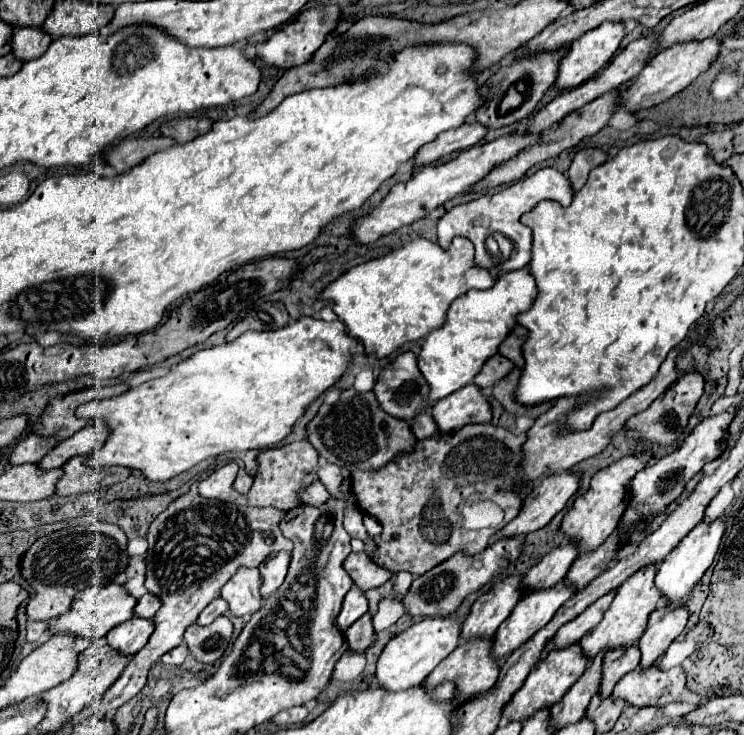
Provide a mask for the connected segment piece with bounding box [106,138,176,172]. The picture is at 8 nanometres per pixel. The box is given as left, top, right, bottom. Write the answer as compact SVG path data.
M126 138L108 152L106 160L108 160L110 166L116 168L116 172L128 172L134 166L142 164L154 152L166 150L166 148L174 146L174 144L176 142L172 138L148 138L148 140Z

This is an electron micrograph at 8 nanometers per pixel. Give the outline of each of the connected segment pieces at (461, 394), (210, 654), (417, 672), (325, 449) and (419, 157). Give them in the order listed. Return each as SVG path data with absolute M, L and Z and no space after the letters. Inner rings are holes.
M468 384L454 392L454 396L438 400L432 416L440 432L454 432L464 424L488 424L492 420L492 406L476 384Z
M226 616L216 618L210 626L200 626L200 624L192 624L186 634L184 640L188 644L190 654L204 664L214 664L216 660L220 660L224 656L224 652L228 650L230 642L232 642L232 622Z
M424 618L412 624L402 634L394 636L382 650L376 664L378 686L386 692L402 692L402 690L420 686L422 680L458 646L460 624L462 622L448 620L448 618Z
M354 388L340 392L336 400L326 400L318 414L308 422L306 430L310 444L326 462L338 464L350 472L384 468L398 454L412 452L416 444L416 436L406 420L382 412L374 392L358 394Z
M466 122L456 130L446 130L434 142L430 142L418 150L418 154L412 160L412 166L426 166L448 154L454 154L456 150L472 148L474 144L478 144L484 138L484 134L486 134L486 128L476 122Z

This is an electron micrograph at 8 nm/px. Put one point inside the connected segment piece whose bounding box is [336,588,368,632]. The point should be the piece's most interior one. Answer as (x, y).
(355, 605)

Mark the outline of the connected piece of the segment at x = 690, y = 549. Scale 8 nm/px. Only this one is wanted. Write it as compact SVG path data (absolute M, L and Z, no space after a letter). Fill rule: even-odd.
M720 520L712 524L702 522L678 544L678 548L674 548L674 552L670 552L670 556L666 556L666 560L660 564L660 570L656 574L656 588L662 592L666 606L680 606L684 598L694 590L694 586L700 582L700 578L712 564L722 534L724 534L724 522Z

